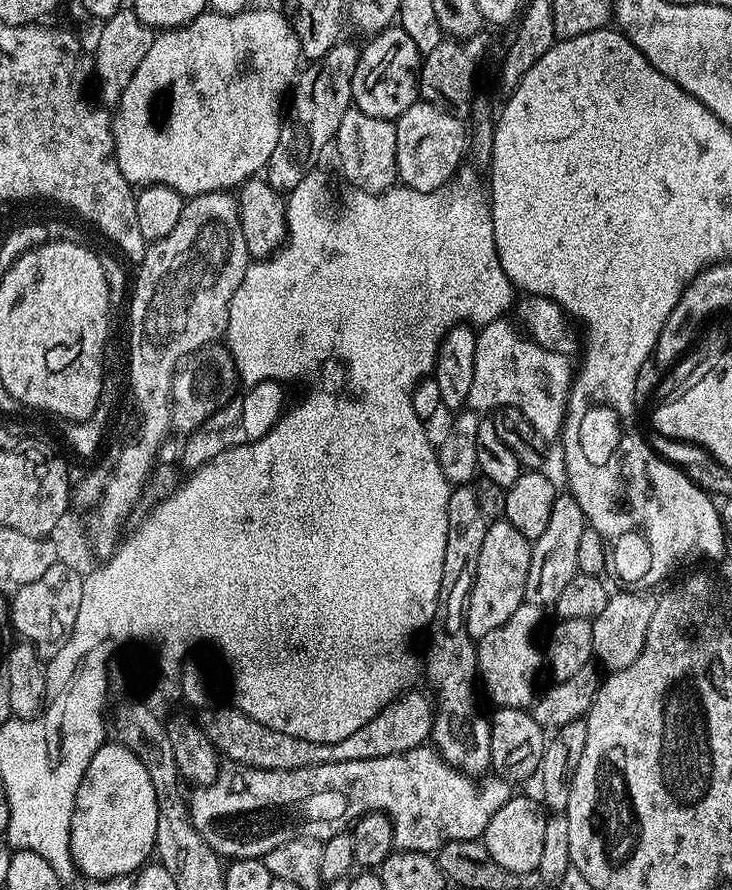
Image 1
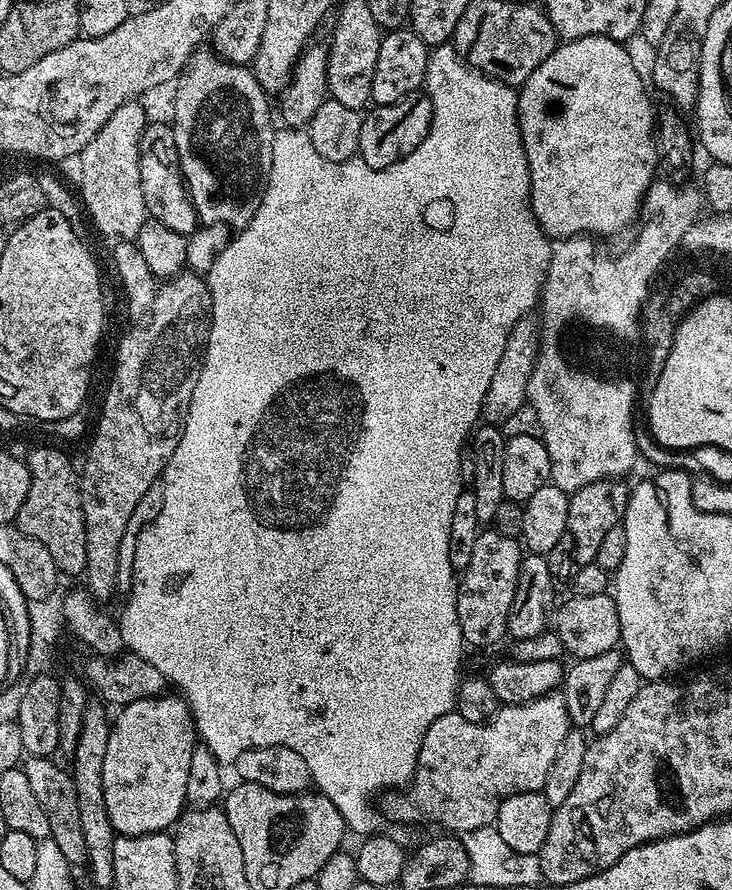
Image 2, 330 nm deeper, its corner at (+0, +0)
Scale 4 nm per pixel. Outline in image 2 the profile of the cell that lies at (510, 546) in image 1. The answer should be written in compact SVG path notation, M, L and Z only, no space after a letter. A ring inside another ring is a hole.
M484 530L477 535L470 566L462 570L456 593L458 626L469 649L492 648L508 636L510 602L514 602L521 559L522 544L519 539L506 537L495 530Z

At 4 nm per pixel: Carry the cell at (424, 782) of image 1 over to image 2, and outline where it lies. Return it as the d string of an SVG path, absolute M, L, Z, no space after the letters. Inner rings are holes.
M560 694L543 696L525 704L503 705L486 724L466 722L466 718L455 710L442 714L442 718L426 730L410 787L401 792L391 791L387 795L389 798L384 804L388 816L392 820L405 820L408 824L415 820L429 820L432 824L441 824L444 827L441 829L448 834L463 834L489 827L506 798L543 789L546 774L550 774L550 766L558 755L558 746L562 746L562 738L566 738L569 727L566 702Z

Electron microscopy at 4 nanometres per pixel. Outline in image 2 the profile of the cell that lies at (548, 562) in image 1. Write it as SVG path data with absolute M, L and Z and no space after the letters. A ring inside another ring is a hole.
M620 478L599 480L598 482L590 482L590 486L582 486L577 492L569 495L570 514L566 514L566 534L562 534L562 538L558 538L558 546L554 546L554 550L547 555L553 581L570 582L574 578L574 574L578 574L578 570L582 570L582 566L595 561L598 545L602 542L602 538L606 538L606 534L615 524L621 523L624 515L624 508L628 504L630 491L629 485L626 486L624 483L625 481Z

